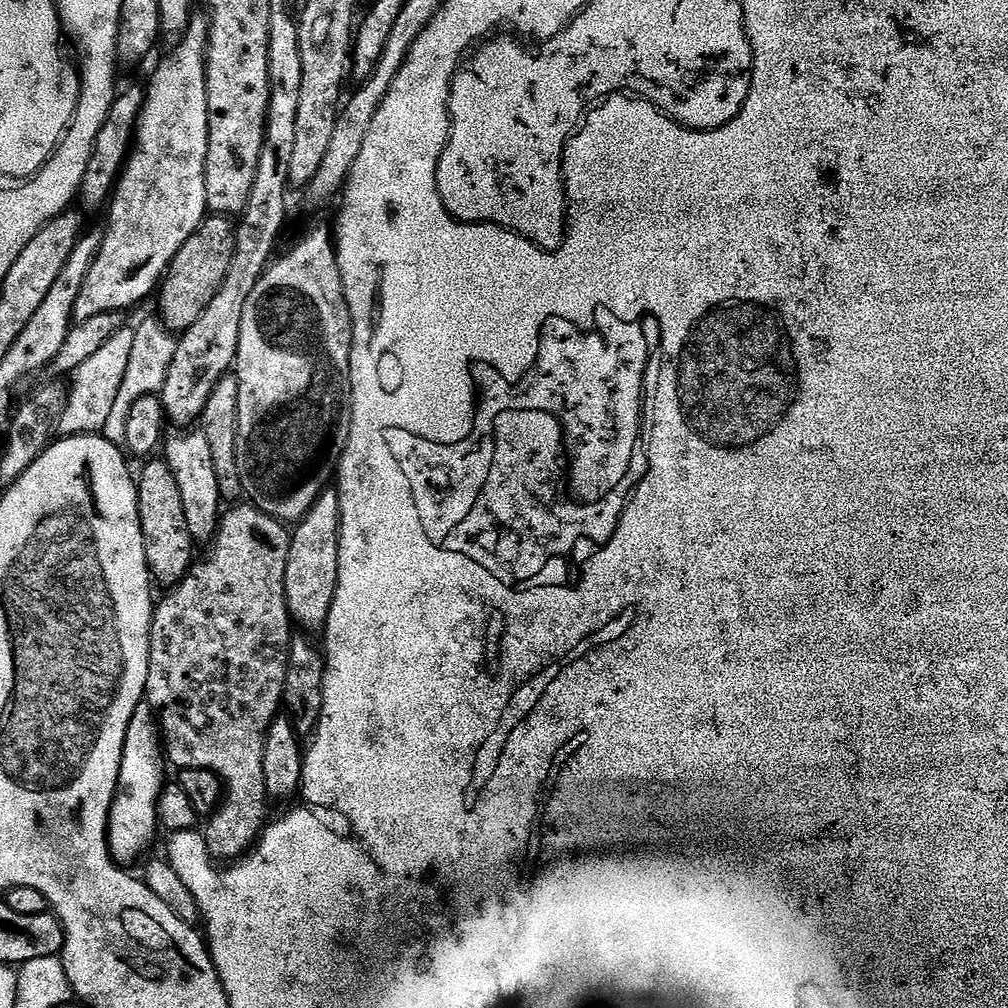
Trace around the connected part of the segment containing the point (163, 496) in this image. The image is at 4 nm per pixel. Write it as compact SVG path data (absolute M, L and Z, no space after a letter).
M162 458L149 459L145 464L148 465L141 470L140 476L138 472L135 485L146 562L151 579L157 585L175 586L193 567L194 541L186 522L186 510L182 510L182 494L178 494L178 482L174 482L170 466Z

